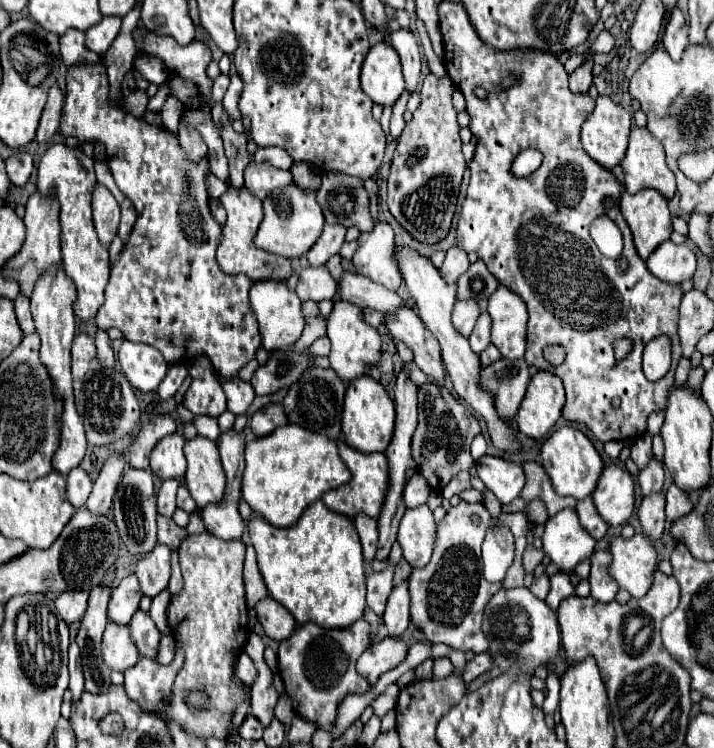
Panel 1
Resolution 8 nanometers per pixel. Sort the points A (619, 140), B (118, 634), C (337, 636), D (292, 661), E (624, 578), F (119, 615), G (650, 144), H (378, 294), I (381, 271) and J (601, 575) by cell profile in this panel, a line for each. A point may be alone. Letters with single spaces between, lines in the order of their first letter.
A
B
C D
E
F
G
H
I
J

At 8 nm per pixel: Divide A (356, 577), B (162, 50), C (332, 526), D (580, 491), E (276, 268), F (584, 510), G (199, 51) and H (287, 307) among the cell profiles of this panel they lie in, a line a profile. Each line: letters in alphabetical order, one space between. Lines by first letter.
A C
B G
D
E
F
H

